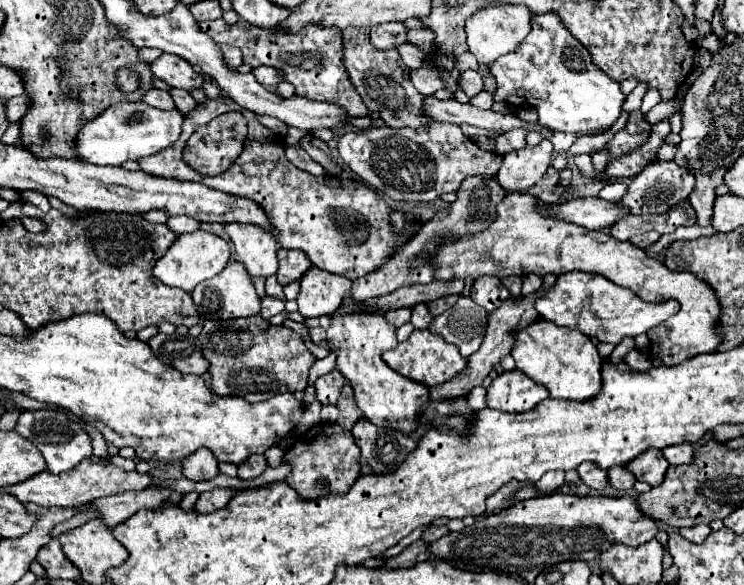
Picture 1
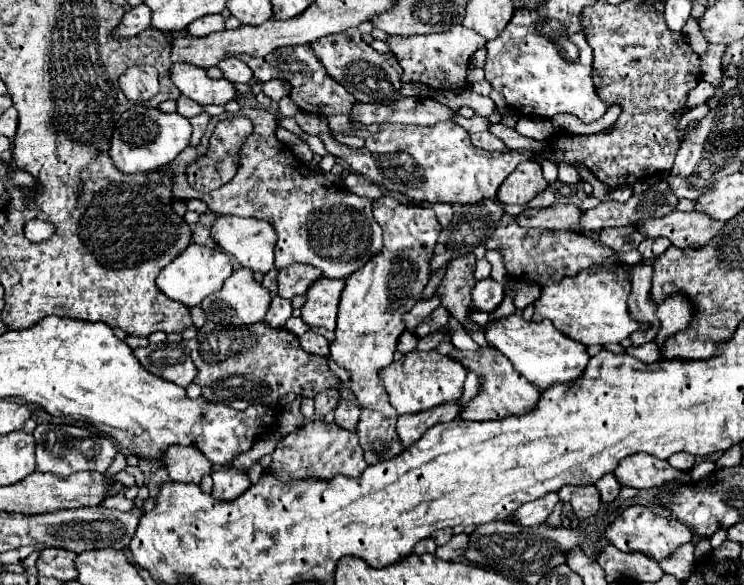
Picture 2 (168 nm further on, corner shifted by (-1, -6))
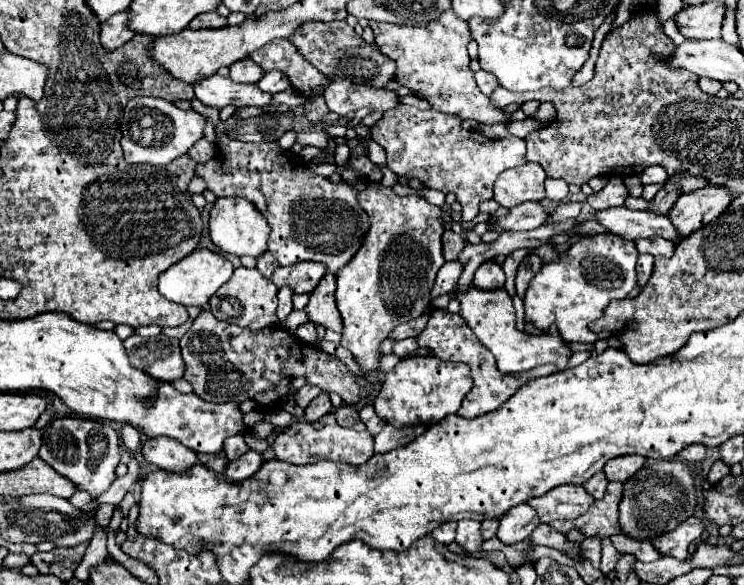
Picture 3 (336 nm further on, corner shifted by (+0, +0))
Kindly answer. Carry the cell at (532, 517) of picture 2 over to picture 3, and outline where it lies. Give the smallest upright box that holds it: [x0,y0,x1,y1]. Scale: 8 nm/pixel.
[497,504,539,544]

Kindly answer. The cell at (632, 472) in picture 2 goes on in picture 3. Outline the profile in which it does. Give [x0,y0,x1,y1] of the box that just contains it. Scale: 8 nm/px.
[603,456,645,482]

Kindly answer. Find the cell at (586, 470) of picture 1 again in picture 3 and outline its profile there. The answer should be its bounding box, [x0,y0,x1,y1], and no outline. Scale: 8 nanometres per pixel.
[527,486,593,524]

